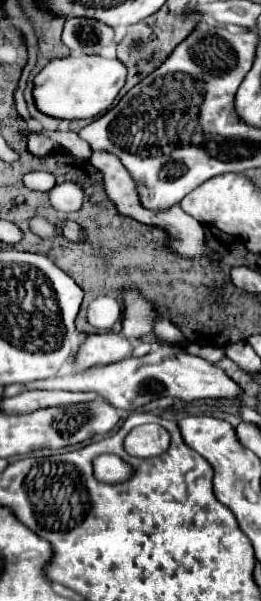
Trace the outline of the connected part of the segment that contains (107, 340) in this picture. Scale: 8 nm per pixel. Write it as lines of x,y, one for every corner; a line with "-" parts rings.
94,333
80,345
76,367
86,371
88,367
102,367
106,363
118,363
120,359
130,357
134,351
132,341
124,339
118,333

